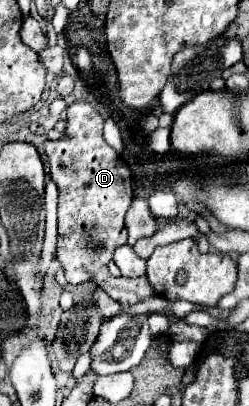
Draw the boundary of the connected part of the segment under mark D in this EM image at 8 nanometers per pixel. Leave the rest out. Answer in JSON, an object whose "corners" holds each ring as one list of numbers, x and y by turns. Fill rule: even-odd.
{"corners":[[77,100,67,106,67,128,65,136,57,142,43,144,45,154,51,164,51,180,59,186,59,238,57,238,57,260,65,270,65,278,69,284,77,286,83,282,95,282,101,290,105,290,113,300,123,304,123,310,131,308,133,304,141,302,141,298,155,296,153,284,145,278,127,280,115,278,109,274,107,264,113,258,117,246,127,242,127,228,125,228,125,212,133,202,133,180,131,170,123,162,123,158,103,140,103,116,85,100]]}

